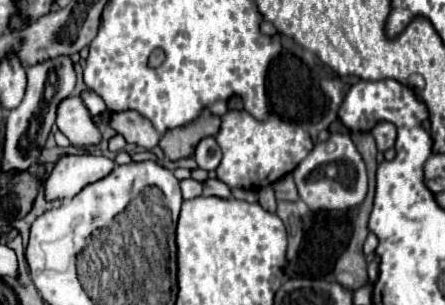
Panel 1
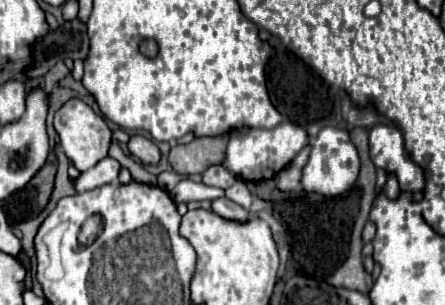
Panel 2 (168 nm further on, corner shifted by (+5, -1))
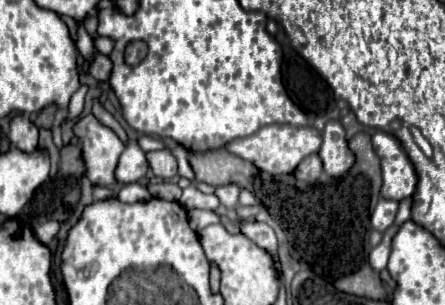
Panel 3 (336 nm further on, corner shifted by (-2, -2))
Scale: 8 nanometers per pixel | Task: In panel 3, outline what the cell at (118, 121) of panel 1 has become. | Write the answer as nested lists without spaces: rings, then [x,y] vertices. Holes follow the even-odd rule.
[[[166,148],[154,150],[154,152],[146,152],[146,156],[148,156],[148,164],[156,176],[172,178],[178,174],[178,162],[170,150],[166,150]]]

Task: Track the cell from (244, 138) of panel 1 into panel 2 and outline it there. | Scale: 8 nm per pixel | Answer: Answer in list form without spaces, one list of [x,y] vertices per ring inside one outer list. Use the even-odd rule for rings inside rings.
[[[281,123],[273,129],[251,129],[241,137],[231,137],[225,151],[225,167],[235,173],[235,177],[243,177],[247,181],[261,181],[275,177],[281,169],[285,169],[293,157],[309,143],[309,135],[303,127],[295,123]]]

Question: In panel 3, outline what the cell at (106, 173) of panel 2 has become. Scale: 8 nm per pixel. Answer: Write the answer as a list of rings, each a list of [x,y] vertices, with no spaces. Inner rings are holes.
[[[130,140],[128,148],[122,152],[116,166],[116,188],[122,184],[138,182],[140,178],[144,178],[146,170],[148,170],[148,162],[146,162],[144,152],[138,148],[134,140]]]

